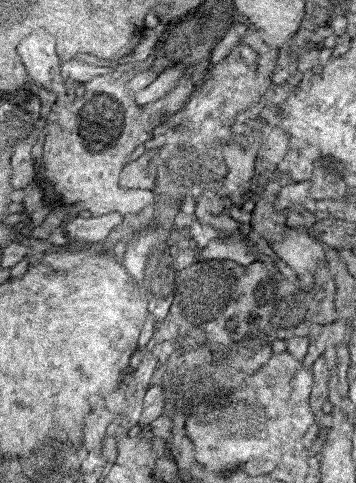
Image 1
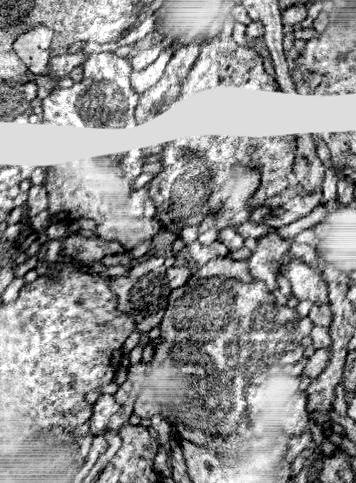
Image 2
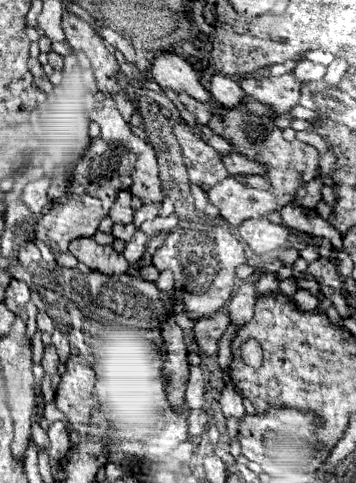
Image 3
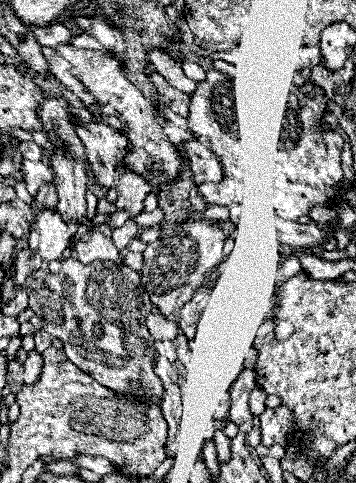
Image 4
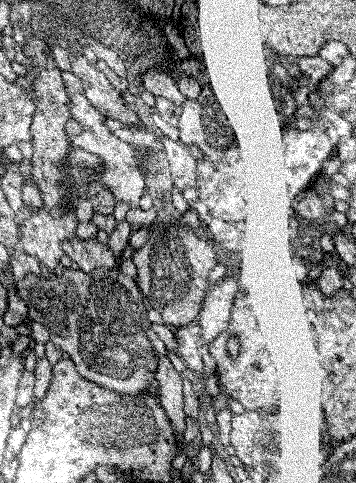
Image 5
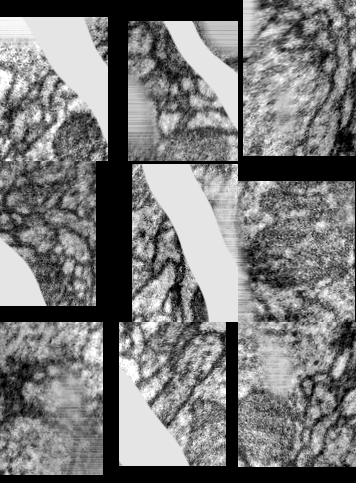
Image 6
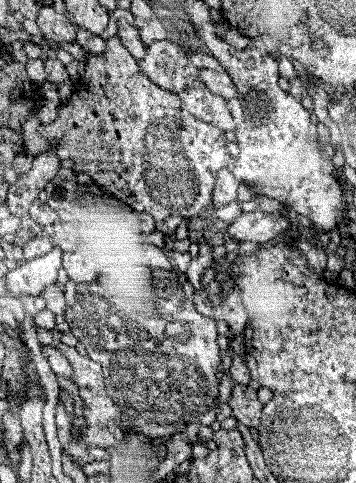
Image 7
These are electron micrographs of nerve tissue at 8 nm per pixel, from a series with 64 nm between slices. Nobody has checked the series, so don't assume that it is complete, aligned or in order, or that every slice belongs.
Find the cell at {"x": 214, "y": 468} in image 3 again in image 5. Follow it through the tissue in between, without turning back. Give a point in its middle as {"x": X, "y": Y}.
{"x": 204, "y": 457}

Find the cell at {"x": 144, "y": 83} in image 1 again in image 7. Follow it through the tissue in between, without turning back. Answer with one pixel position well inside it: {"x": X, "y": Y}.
{"x": 206, "y": 62}

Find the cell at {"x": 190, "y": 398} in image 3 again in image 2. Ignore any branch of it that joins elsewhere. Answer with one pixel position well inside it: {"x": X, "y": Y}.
{"x": 146, "y": 405}

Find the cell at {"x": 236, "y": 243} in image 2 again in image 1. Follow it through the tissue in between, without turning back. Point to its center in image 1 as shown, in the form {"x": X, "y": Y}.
{"x": 223, "y": 223}

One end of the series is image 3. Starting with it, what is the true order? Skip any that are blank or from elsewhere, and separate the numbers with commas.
3, 5, 4, 1, 2, 6, 7

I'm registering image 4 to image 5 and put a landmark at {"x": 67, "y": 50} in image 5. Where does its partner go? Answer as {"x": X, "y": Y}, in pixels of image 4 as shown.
{"x": 44, "y": 31}

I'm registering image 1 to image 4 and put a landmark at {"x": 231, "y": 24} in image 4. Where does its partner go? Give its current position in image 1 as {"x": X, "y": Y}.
{"x": 91, "y": 39}

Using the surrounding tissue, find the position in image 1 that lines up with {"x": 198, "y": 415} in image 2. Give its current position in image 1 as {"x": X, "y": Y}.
{"x": 206, "y": 393}

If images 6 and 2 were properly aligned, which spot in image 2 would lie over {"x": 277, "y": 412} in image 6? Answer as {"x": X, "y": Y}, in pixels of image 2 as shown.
{"x": 62, "y": 434}

